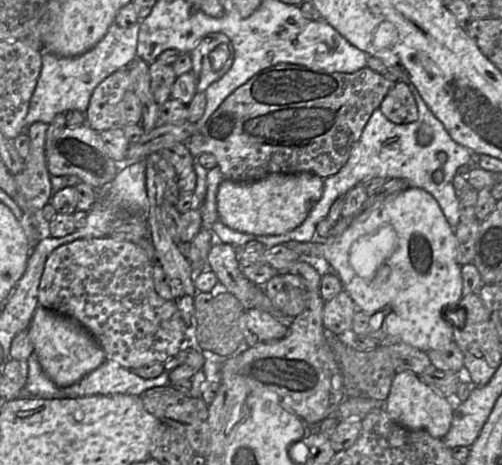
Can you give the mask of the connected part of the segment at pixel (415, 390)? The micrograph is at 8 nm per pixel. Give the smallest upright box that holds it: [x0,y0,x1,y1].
[385,371,453,439]

